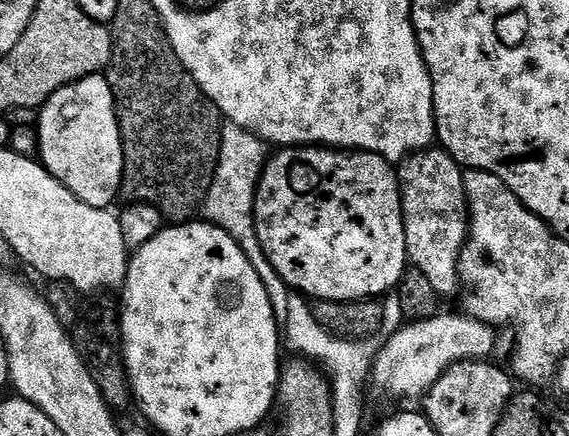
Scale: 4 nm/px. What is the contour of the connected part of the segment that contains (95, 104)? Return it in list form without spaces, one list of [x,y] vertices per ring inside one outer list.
[[[90,74],[79,82],[67,82],[41,107],[38,118],[38,146],[42,149],[40,161],[53,178],[71,190],[84,204],[105,210],[113,207],[114,197],[119,197],[124,172],[122,129],[118,123],[118,109],[112,88],[102,74]]]

